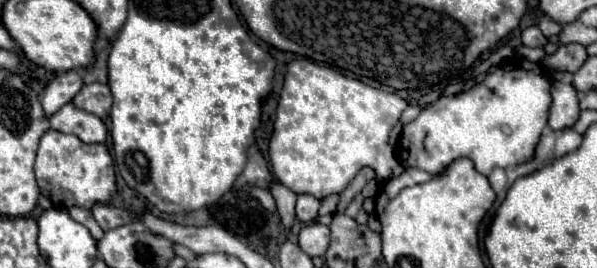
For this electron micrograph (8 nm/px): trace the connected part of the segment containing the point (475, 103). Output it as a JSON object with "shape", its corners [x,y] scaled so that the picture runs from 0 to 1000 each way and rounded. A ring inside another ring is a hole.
{"shape":[[[873,220],[869,235],[839,243],[829,272],[822,272],[809,310],[802,310],[789,340],[739,362],[732,384],[709,407],[692,459],[678,466],[665,534],[665,593],[675,623],[698,623],[722,653],[742,646],[769,586],[786,586],[796,608],[796,631],[809,653],[819,653],[829,623],[849,631],[869,608],[883,608],[893,593],[906,489],[916,466],[923,399],[920,332],[923,302],[913,287],[913,265],[903,257],[903,243],[883,220]]]}

